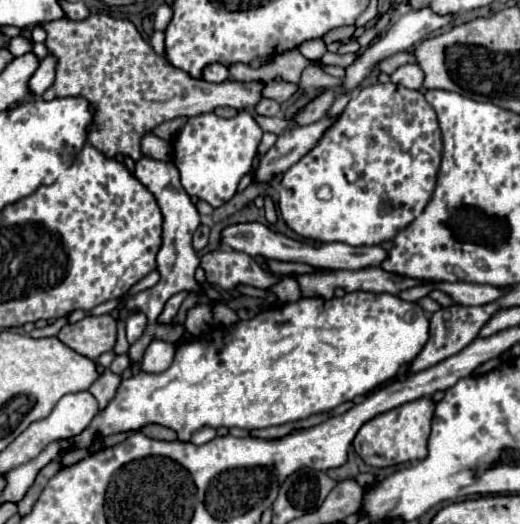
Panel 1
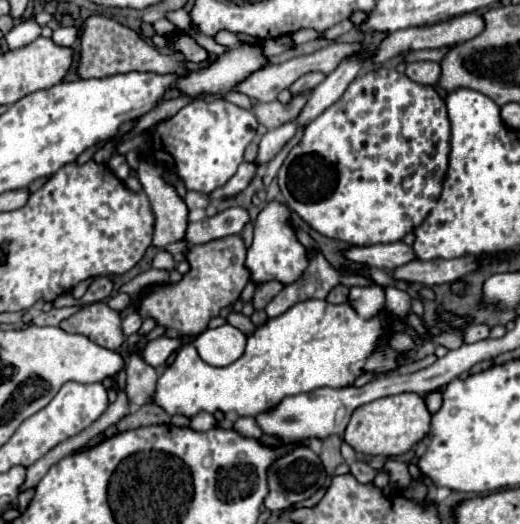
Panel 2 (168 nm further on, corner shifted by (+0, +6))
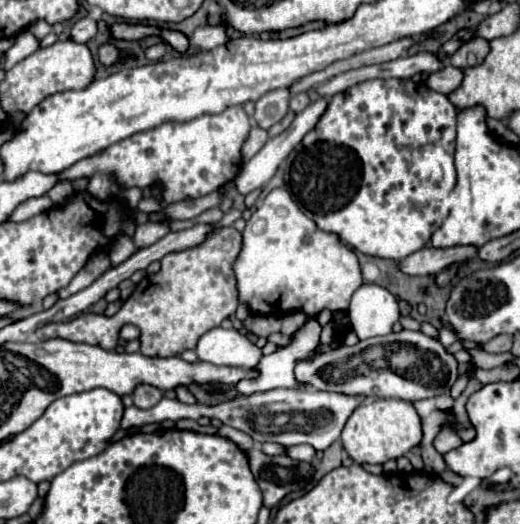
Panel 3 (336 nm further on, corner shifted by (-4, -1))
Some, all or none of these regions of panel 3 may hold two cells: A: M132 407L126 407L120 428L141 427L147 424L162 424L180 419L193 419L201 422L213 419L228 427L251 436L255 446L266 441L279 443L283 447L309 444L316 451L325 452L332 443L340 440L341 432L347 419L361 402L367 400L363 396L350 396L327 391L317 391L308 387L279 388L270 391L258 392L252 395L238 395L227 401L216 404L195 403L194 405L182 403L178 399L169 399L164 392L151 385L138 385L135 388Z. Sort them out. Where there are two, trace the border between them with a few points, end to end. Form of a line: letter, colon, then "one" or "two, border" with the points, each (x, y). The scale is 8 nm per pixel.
A: two, border (164, 396), (149, 408), (143, 409), (134, 406)

